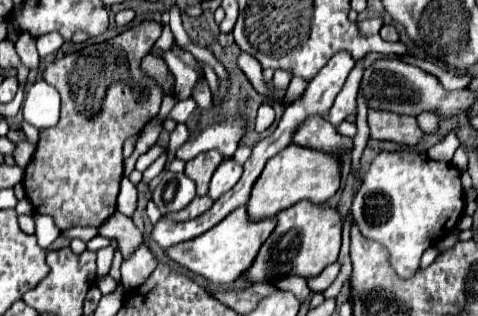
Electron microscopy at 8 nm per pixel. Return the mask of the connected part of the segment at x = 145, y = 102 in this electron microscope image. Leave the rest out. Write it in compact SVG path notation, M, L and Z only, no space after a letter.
M145 19L135 27L125 29L107 43L89 45L77 53L65 55L59 61L53 61L45 71L43 79L61 93L61 119L55 127L43 129L33 161L25 169L25 191L37 213L51 215L55 225L63 231L75 225L99 227L109 215L115 213L115 201L119 193L119 183L123 177L123 157L121 149L125 139L141 131L141 127L157 115L163 91L155 83L143 77L139 65L141 57L151 51L155 41L163 31L163 23Z

